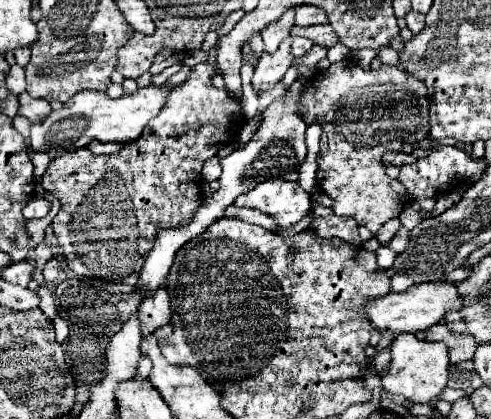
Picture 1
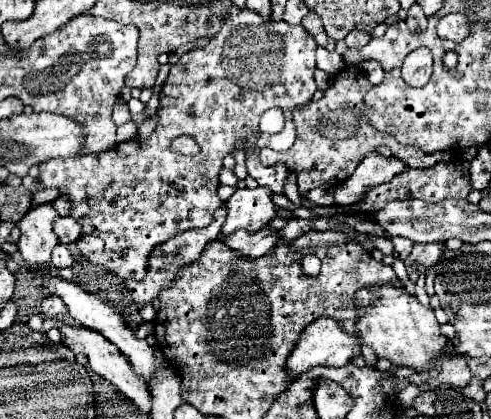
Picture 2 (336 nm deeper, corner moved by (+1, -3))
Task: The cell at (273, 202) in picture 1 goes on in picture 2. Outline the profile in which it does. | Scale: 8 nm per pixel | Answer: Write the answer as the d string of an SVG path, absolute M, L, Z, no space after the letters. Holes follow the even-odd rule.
M269 187L255 189L237 189L227 199L227 221L221 227L221 233L231 235L237 229L257 233L269 225L269 221L277 215L277 205L271 199Z

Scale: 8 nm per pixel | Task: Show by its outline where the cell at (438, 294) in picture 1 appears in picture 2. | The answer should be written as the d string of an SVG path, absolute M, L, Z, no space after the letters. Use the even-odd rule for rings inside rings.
M321 317L321 319L313 321L309 327L305 327L305 331L301 333L301 337L299 337L295 349L291 351L289 361L287 361L287 371L293 377L299 377L301 373L305 373L313 367L319 367L319 365L343 367L359 353L361 353L361 343L359 343L359 339L355 339L355 335L351 335L343 327L339 327L339 323L335 319Z

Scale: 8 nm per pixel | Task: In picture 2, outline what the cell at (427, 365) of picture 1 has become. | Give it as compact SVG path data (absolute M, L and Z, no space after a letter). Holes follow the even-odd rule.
M371 287L355 293L361 309L357 319L357 335L363 345L371 347L379 359L387 359L393 367L409 367L415 371L427 371L437 367L439 355L447 345L447 337L441 335L439 323L431 307L423 307L417 297L397 287Z

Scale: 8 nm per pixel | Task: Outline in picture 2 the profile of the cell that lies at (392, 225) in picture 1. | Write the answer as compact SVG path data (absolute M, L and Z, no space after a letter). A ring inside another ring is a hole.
M393 237L391 241L393 241L393 245L395 245L395 253L393 253L393 255L395 255L397 259L401 259L401 261L403 261L403 259L411 253L413 243L409 243L409 241L407 241L407 239L403 239L403 237Z

